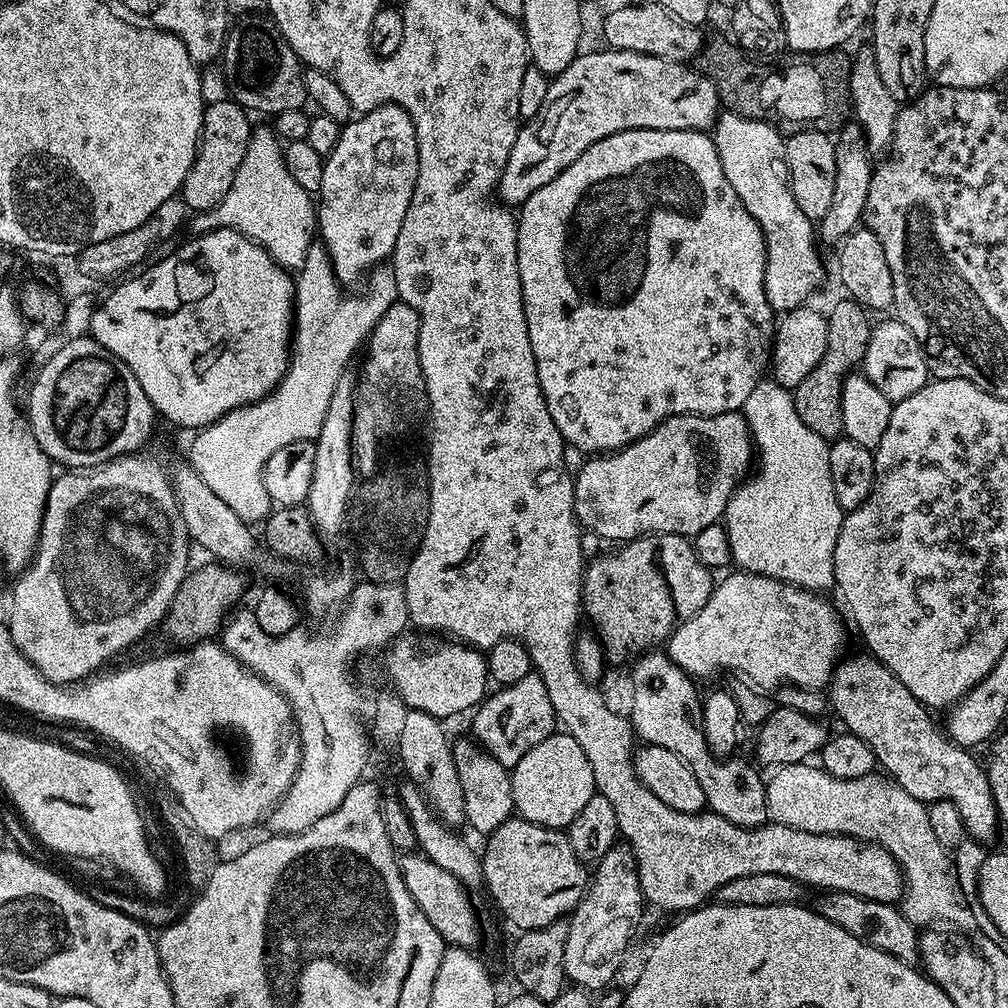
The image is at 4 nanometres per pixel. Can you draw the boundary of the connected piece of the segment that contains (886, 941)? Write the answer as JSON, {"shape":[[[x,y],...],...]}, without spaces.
{"shape":[[[829,891],[821,896],[824,897],[819,900],[816,910],[828,921],[842,926],[847,933],[854,934],[855,937],[865,940],[878,950],[882,950],[904,963],[912,964],[917,961],[919,931],[914,924],[906,919],[899,907],[893,904],[874,902],[872,899],[863,899],[849,892]]]}

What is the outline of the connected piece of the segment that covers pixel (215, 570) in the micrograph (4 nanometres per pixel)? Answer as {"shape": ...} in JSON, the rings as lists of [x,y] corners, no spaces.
{"shape":[[[219,562],[207,563],[189,571],[162,625],[163,631],[168,631],[169,638],[176,643],[173,645],[191,646],[211,641],[215,637],[212,635],[223,629],[230,613],[237,607],[235,604],[244,596],[244,580],[235,567]]]}

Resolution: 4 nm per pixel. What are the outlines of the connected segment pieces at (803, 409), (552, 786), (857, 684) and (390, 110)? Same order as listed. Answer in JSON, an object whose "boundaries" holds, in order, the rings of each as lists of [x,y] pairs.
{"boundaries":[[[[841,298],[832,308],[832,313],[827,313],[828,331],[826,352],[822,355],[814,370],[802,380],[801,384],[792,392],[792,401],[806,426],[814,430],[819,436],[831,442],[844,431],[842,422],[842,386],[845,376],[853,371],[852,368],[863,361],[868,343],[872,337],[874,327],[869,313],[856,303],[855,300]]],[[[553,734],[546,737],[534,750],[530,750],[511,769],[512,777],[512,807],[518,813],[519,819],[529,820],[538,826],[567,829],[570,822],[590,802],[592,796],[597,795],[594,774],[590,770],[590,762],[574,742],[574,738],[567,734]]],[[[868,654],[846,660],[833,672],[826,688],[837,718],[849,728],[845,729],[876,755],[877,762],[889,772],[885,773],[906,790],[910,798],[954,802],[958,814],[962,814],[967,839],[992,846],[996,831],[1002,828],[1000,809],[994,802],[988,773],[972,757],[975,755],[948,739],[945,729],[932,721],[933,713],[920,704],[902,682],[898,682],[885,664]]],[[[384,104],[341,127],[338,145],[325,157],[317,225],[336,278],[343,285],[366,276],[395,252],[419,165],[413,120],[397,104]]]]}

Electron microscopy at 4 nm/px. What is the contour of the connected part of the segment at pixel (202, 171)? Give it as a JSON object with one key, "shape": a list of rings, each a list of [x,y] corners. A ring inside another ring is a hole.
{"shape":[[[228,98],[209,103],[205,107],[196,160],[188,171],[188,177],[184,179],[182,189],[182,199],[193,213],[211,213],[226,198],[226,194],[230,194],[238,168],[248,154],[248,143],[254,131],[254,124],[248,119],[249,113]]]}

